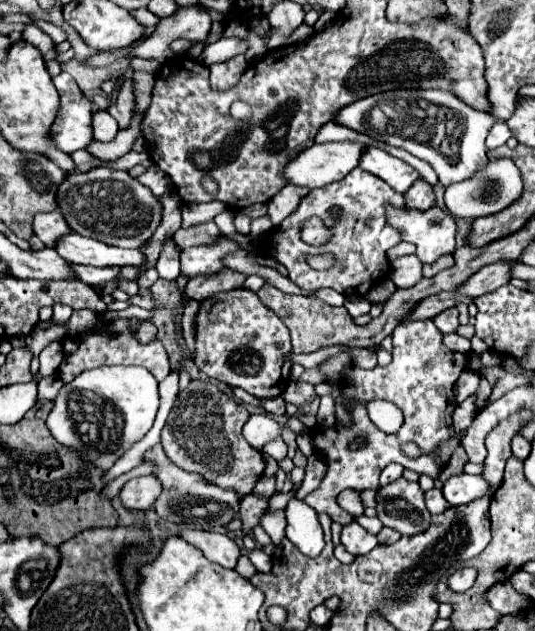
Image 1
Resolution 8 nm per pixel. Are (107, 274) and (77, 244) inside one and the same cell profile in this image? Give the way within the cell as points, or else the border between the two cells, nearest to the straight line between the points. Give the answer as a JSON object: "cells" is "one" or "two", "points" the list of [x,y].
{"cells":"two","points":[[72,264],[98,268],[119,269]]}

